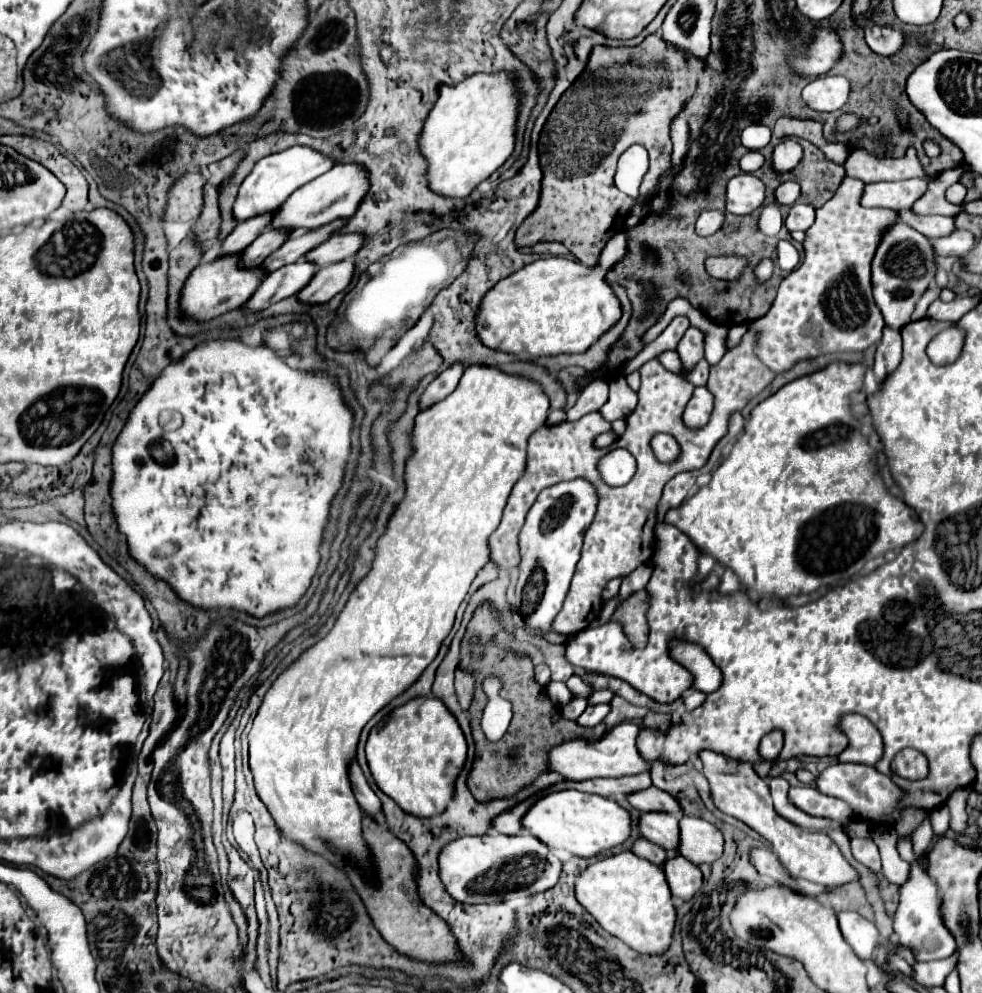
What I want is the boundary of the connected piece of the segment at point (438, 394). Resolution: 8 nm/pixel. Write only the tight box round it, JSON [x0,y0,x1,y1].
[419,363,463,411]

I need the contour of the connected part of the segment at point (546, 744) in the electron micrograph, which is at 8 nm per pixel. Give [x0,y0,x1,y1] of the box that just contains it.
[459,645,607,801]

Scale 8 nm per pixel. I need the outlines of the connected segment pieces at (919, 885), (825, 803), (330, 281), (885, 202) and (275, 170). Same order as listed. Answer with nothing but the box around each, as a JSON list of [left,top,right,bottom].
[[893,861,957,961],[789,787,853,825],[297,261,353,305],[860,179,927,211],[233,147,333,223]]

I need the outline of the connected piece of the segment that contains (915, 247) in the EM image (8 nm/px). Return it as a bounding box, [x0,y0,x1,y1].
[871,223,937,329]

